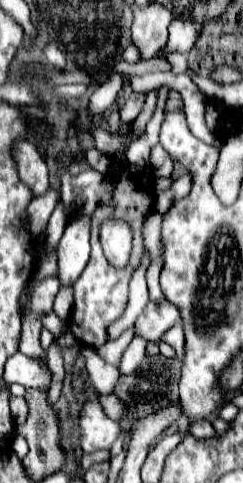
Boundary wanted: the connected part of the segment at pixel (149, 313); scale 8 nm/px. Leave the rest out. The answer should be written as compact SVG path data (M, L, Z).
M148 302L148 306L144 308L144 312L138 316L138 320L134 322L134 336L146 340L146 342L158 342L160 336L174 326L176 322L180 322L178 316L178 308L170 302Z

